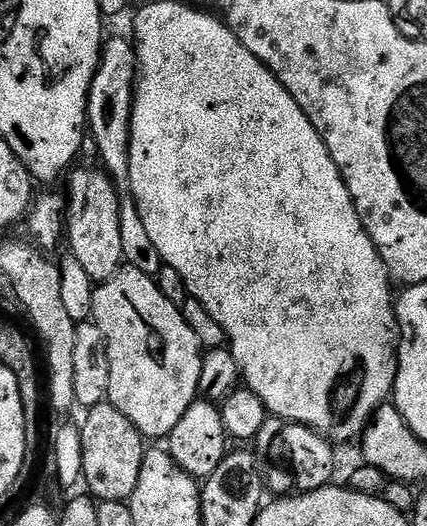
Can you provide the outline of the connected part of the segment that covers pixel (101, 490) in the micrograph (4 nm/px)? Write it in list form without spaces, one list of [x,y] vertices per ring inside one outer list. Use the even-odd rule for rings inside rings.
[[[100,400],[84,414],[87,415],[81,421],[83,482],[91,489],[88,490],[90,497],[99,502],[127,502],[137,488],[137,480],[141,480],[145,453],[143,433],[125,412],[117,412],[115,405],[106,400]]]

